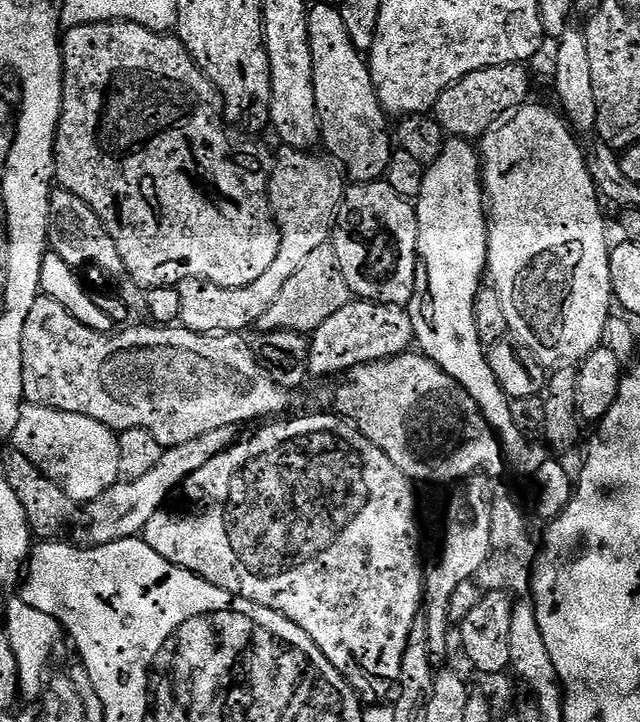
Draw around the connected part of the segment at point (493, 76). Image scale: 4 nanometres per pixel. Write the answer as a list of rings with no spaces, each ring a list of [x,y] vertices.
[[[507,64],[501,68],[466,74],[466,78],[454,82],[454,86],[447,88],[440,96],[434,109],[434,119],[449,137],[469,142],[483,137],[489,128],[501,123],[513,110],[529,103],[528,91],[532,84],[528,81],[526,69],[524,64]]]

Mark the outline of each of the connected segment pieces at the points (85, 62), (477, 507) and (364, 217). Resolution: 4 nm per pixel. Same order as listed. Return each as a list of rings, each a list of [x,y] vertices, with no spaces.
[[[107,20],[67,29],[62,36],[62,51],[64,89],[60,121],[56,127],[54,176],[59,187],[78,194],[78,198],[86,201],[94,210],[94,214],[98,214],[110,238],[114,238],[114,246],[118,246],[118,254],[122,254],[122,262],[134,283],[147,290],[171,288],[180,285],[183,280],[200,278],[218,286],[241,288],[262,278],[262,274],[266,274],[266,270],[274,264],[274,258],[278,258],[280,249],[280,228],[276,224],[276,215],[272,212],[272,203],[268,197],[268,179],[272,176],[274,163],[273,153],[268,153],[262,145],[255,144],[252,140],[243,140],[242,137],[224,129],[224,98],[210,82],[210,78],[206,78],[206,74],[194,62],[179,35],[152,32],[129,20]]]
[[[480,474],[471,484],[472,492],[464,496],[468,504],[448,504],[444,508],[444,553],[440,556],[440,565],[437,568],[427,569],[424,581],[422,608],[428,621],[428,645],[433,661],[436,662],[440,662],[448,652],[448,611],[452,608],[452,599],[455,598],[456,591],[473,579],[491,552],[493,481]]]
[[[376,180],[373,184],[353,183],[345,191],[330,243],[353,297],[406,306],[414,294],[417,238],[413,201],[400,197],[384,180]]]

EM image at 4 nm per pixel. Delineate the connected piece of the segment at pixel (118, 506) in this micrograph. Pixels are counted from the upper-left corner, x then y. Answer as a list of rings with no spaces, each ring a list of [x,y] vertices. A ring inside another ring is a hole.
[[[222,426],[220,430],[210,430],[196,439],[179,443],[178,446],[163,449],[158,462],[149,472],[137,480],[125,482],[117,481],[112,487],[107,488],[98,498],[89,501],[86,505],[86,532],[91,545],[109,544],[110,542],[133,539],[143,533],[146,522],[154,516],[160,507],[163,507],[170,491],[183,483],[185,477],[200,470],[202,466],[236,443],[237,429]]]

